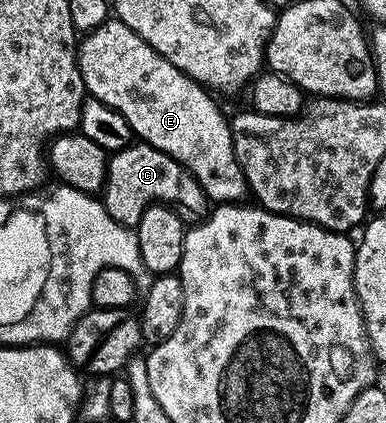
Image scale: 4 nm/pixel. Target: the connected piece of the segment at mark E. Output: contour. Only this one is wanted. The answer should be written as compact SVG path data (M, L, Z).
M110 20L99 28L88 31L76 47L77 66L81 69L81 79L92 97L122 114L134 135L148 146L167 152L181 163L194 180L203 188L205 197L213 204L237 204L246 197L247 187L239 160L235 156L233 137L229 127L230 119L217 107L218 99L195 79L188 78L175 64L171 64L155 48L151 48L127 24Z

